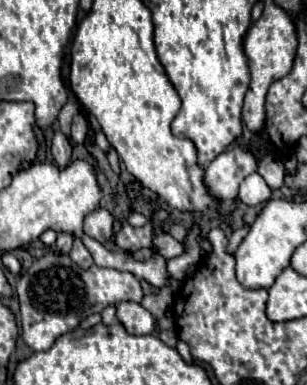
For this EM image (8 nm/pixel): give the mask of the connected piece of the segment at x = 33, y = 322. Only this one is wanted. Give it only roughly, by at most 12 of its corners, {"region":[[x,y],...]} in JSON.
{"region":[[47,252],[17,282],[39,352],[93,312],[141,302],[131,272]]}

